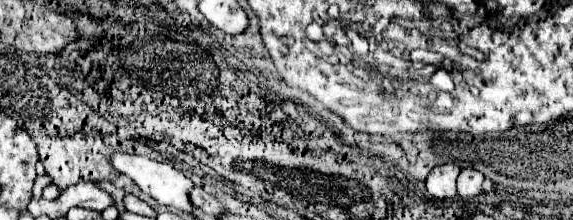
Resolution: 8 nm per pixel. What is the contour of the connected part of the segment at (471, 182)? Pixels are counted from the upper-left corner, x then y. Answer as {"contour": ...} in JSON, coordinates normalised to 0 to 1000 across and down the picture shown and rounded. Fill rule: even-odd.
{"contour":[[[808,764],[801,809],[798,809],[798,873],[801,891],[832,891],[839,882],[839,836],[843,836],[843,791],[829,764]]]}

